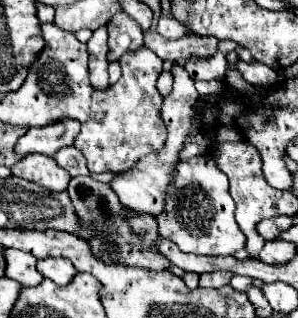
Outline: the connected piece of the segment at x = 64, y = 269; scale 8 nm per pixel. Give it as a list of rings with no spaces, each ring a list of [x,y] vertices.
[[[60,257],[60,259],[42,259],[42,261],[38,261],[38,271],[44,275],[44,277],[48,277],[48,279],[52,279],[56,285],[60,285],[60,287],[66,287],[70,281],[72,281],[72,277],[76,275],[76,269],[74,269],[74,265],[70,263],[70,259],[64,259],[64,257]]]

